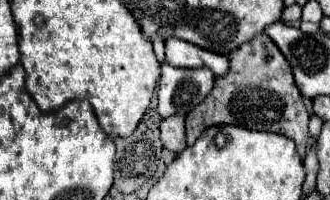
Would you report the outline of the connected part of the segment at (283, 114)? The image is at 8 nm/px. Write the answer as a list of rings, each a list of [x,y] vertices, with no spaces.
[[[261,33],[255,39],[237,47],[229,57],[231,73],[225,77],[217,77],[211,93],[185,119],[187,145],[193,145],[199,139],[199,135],[211,125],[233,123],[255,131],[271,131],[285,135],[297,143],[299,157],[305,159],[309,143],[309,113],[295,85],[291,67],[279,51],[279,47],[265,33]]]

